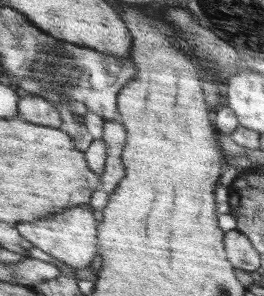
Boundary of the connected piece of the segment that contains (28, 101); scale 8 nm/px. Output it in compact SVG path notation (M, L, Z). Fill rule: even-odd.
M41 95L23 97L23 103L19 103L19 117L44 127L59 128L62 123L57 108Z

